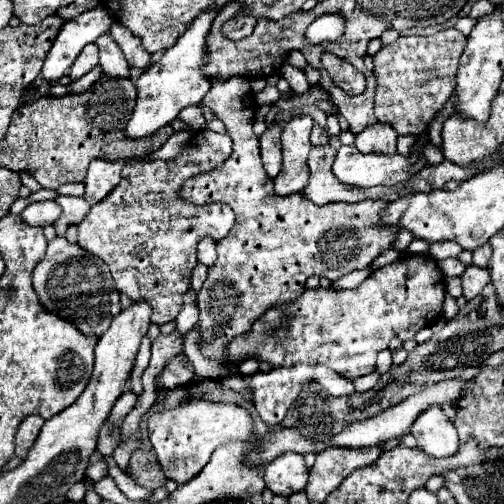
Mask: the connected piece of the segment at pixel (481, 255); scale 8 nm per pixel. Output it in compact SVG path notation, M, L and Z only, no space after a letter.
M484 244L484 246L476 248L476 250L472 252L472 256L474 256L474 262L472 262L472 264L476 264L476 266L488 266L488 260L490 260L490 256L492 256L490 244Z

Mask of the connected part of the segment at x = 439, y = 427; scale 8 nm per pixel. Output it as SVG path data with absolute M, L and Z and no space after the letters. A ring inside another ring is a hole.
M428 408L410 432L418 440L418 448L434 458L448 458L458 448L458 434L452 422L446 420L442 408Z

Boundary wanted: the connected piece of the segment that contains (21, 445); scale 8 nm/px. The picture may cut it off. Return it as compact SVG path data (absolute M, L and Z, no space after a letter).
M28 416L20 424L20 428L16 432L16 456L18 458L26 456L28 448L34 444L34 440L36 440L42 424L44 424L44 418L40 418L40 416Z

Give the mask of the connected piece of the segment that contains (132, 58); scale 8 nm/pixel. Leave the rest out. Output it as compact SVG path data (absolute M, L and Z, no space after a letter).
M114 22L109 30L111 36L124 52L126 60L134 68L148 68L150 66L150 54L144 50L142 42L119 22Z

